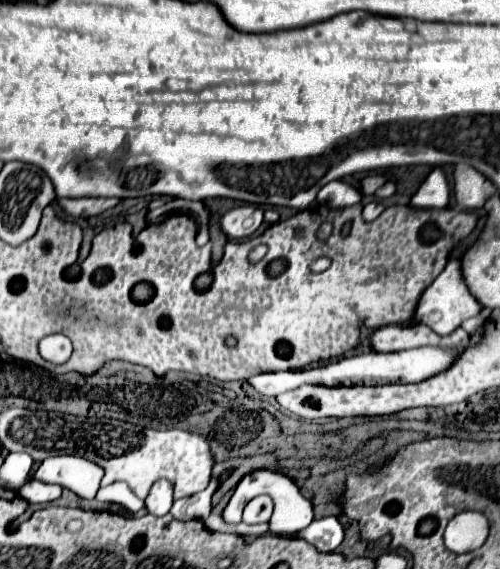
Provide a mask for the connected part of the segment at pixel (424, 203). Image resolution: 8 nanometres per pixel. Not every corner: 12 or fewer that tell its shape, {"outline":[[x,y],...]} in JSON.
{"outline":[[435,167],[411,197],[411,207],[449,205],[449,181]]}

